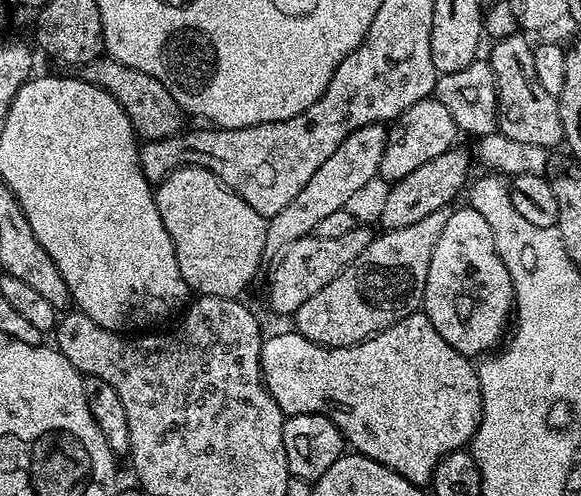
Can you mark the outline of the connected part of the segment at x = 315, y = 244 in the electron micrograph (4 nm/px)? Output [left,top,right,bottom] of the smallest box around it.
[268,226,374,317]

